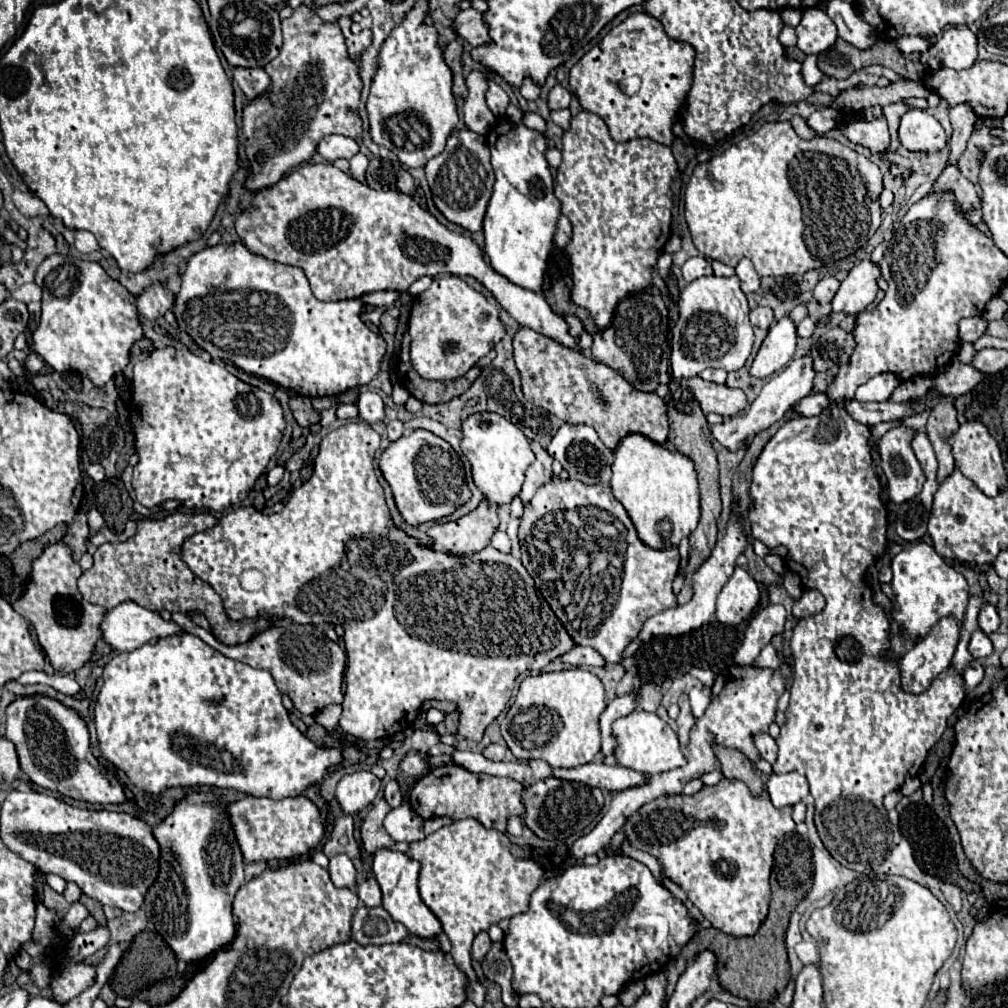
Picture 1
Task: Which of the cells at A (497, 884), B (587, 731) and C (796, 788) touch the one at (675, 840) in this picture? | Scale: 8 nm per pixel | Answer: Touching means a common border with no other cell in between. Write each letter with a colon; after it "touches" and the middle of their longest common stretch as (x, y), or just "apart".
A: apart
B: apart
C: touches (776, 806)

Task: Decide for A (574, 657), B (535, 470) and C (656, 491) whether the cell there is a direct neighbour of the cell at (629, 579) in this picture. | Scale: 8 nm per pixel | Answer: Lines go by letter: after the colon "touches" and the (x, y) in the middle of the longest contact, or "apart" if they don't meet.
A: touches (594, 650)
B: touches (538, 489)
C: touches (634, 525)

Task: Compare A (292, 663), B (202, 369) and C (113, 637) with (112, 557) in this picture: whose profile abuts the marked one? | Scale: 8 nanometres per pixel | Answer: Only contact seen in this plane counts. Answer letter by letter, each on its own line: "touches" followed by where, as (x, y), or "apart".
A: touches (241, 642)
B: touches (194, 511)
C: touches (136, 604)

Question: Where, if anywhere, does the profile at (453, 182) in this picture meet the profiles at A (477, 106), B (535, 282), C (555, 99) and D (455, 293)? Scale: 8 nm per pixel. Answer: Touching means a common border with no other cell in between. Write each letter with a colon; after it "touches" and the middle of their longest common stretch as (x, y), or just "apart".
A: touches (474, 131)
B: touches (494, 181)
C: apart
D: apart

